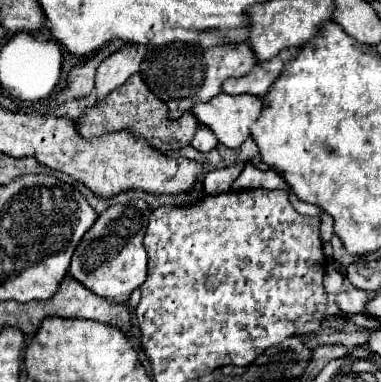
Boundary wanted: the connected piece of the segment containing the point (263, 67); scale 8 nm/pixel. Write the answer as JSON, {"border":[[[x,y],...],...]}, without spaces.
{"border":[[[290,47],[284,49],[276,55],[276,59],[258,63],[252,73],[240,77],[240,79],[228,79],[228,83],[224,83],[222,91],[228,95],[240,95],[240,93],[250,93],[256,97],[264,97],[268,93],[268,89],[272,87],[272,83],[280,77],[280,73],[284,71],[284,67],[300,53],[300,47]]]}

